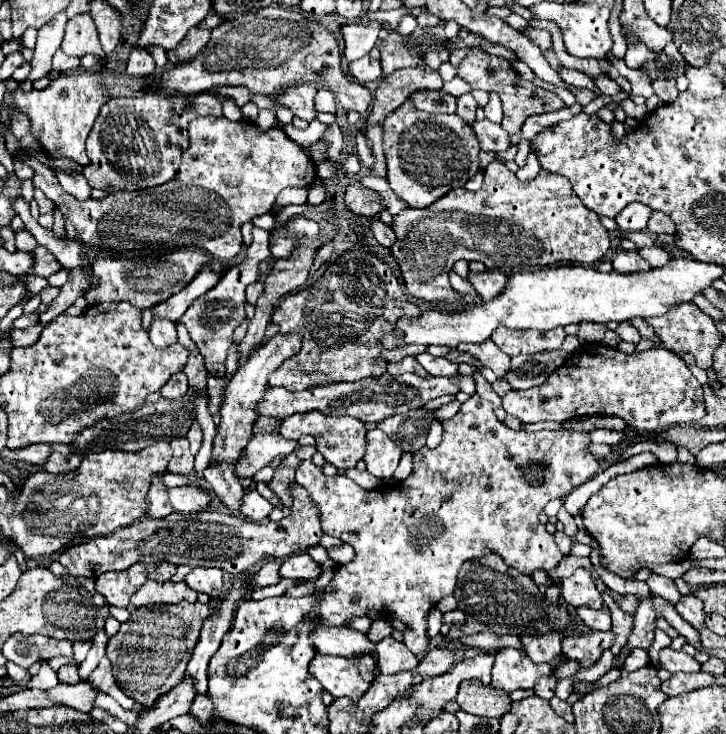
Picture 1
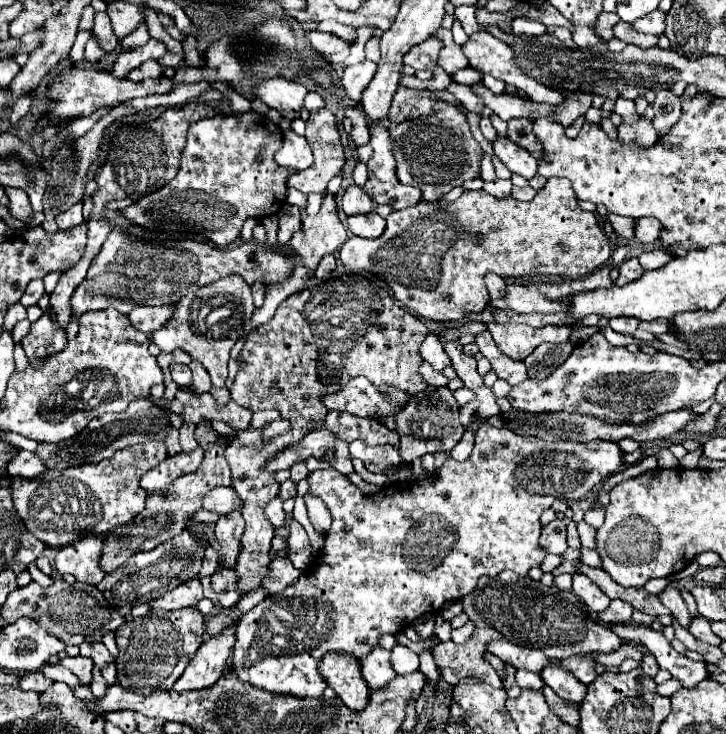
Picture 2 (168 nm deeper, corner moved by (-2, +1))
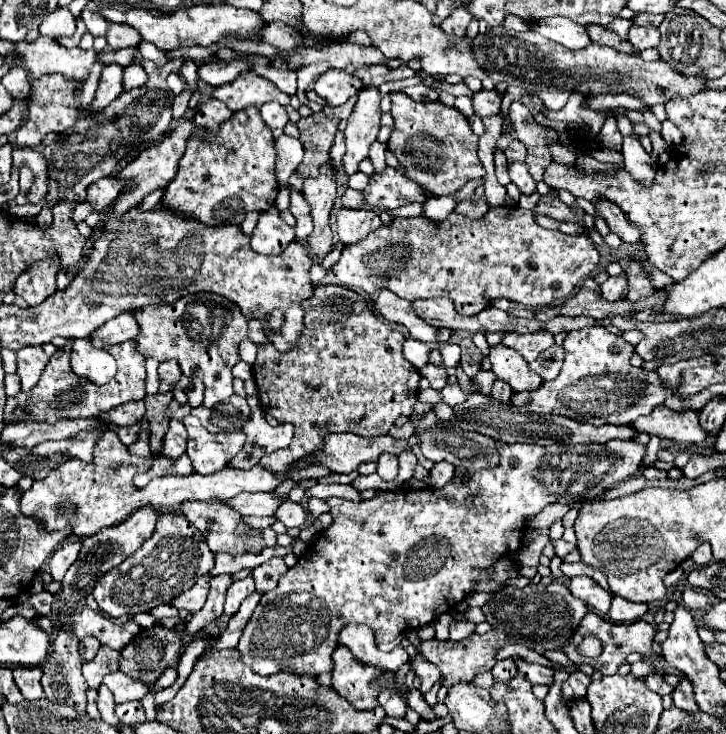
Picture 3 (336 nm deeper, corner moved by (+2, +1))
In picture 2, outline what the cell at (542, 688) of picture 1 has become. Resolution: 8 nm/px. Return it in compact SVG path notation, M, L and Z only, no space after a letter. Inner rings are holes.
M519 671L517 673L517 685L521 689L533 689L533 691L543 691L545 681L541 679L541 675L537 673L527 673L527 671Z

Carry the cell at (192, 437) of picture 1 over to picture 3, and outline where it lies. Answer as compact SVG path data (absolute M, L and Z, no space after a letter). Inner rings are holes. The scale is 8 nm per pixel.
M173 421L167 429L167 433L163 435L163 447L161 447L159 455L177 459L185 453L185 449L187 449L187 433L179 421Z

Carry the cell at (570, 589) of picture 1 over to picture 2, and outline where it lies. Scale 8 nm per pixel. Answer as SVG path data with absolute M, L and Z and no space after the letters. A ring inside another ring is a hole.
M577 573L573 575L573 593L595 613L601 613L603 609L607 609L609 605L609 597L585 575Z

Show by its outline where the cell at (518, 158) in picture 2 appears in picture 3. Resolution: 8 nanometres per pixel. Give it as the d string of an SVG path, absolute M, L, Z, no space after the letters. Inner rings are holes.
M513 163L513 165L509 165L509 175L511 175L511 181L519 187L519 191L521 191L523 195L531 195L531 193L537 191L537 185L535 185L533 177L529 175L527 165L523 165L523 163Z

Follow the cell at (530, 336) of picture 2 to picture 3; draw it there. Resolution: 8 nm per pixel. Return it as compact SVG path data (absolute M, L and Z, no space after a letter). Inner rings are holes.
M509 331L503 337L503 345L519 351L531 363L531 361L535 361L535 357L539 357L539 353L543 353L545 349L549 349L553 345L553 335L549 331L537 331L531 335L521 335L521 333Z

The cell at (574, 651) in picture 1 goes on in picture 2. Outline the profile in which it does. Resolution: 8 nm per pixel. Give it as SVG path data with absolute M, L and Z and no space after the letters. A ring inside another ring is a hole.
M579 653L579 655L575 655L575 657L567 657L567 659L563 659L563 667L565 669L569 669L581 683L585 683L585 685L589 685L595 677L597 677L597 673L595 673L595 665L597 665L597 661L593 659L593 655L589 655L589 653Z

